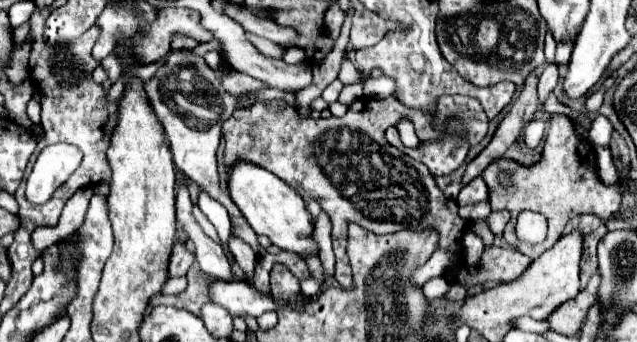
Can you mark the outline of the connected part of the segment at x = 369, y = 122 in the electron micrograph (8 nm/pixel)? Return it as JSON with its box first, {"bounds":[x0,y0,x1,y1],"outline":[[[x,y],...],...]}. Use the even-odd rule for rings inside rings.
{"bounds":[224,97,468,289],"outline":[[[362,97],[354,101],[344,117],[328,117],[328,119],[312,119],[312,117],[300,117],[298,111],[286,103],[280,103],[278,109],[266,107],[262,103],[236,111],[228,121],[224,121],[224,169],[236,159],[244,159],[252,165],[264,167],[266,171],[274,173],[288,185],[292,185],[304,201],[318,201],[322,209],[330,215],[332,219],[332,243],[334,243],[334,253],[336,253],[336,263],[338,263],[338,273],[334,273],[334,279],[344,289],[352,289],[352,271],[346,255],[346,243],[348,243],[348,223],[358,223],[360,227],[378,233],[378,235],[388,235],[396,233],[402,229],[408,231],[422,231],[422,229],[434,229],[438,231],[438,247],[452,251],[456,261],[452,269],[456,271],[464,259],[462,259],[462,235],[468,229],[468,221],[458,215],[458,203],[454,199],[448,199],[436,185],[434,177],[430,175],[428,167],[422,163],[410,159],[404,155],[400,149],[392,147],[384,139],[384,131],[398,123],[404,117],[406,107],[402,107],[396,97],[390,99],[372,99],[372,97]]]}

